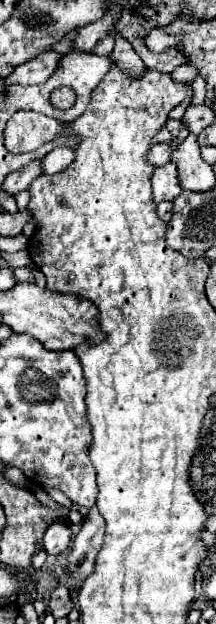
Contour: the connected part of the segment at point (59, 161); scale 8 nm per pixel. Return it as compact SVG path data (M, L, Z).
M57 147L42 159L44 174L53 175L66 169L74 161L74 151L67 147Z

